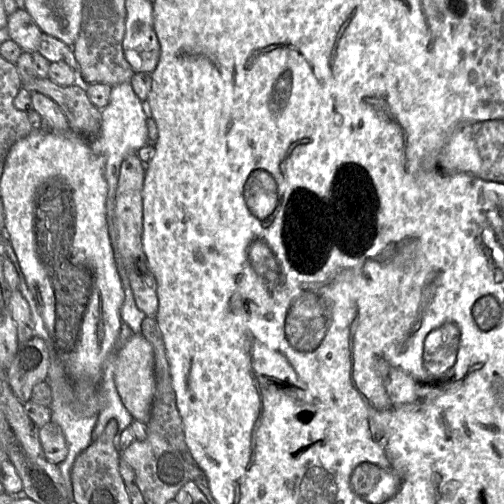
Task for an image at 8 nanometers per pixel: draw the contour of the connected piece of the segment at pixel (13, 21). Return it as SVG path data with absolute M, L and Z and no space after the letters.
M18 8L8 16L7 30L9 40L18 44L23 51L37 52L43 32L26 10Z

